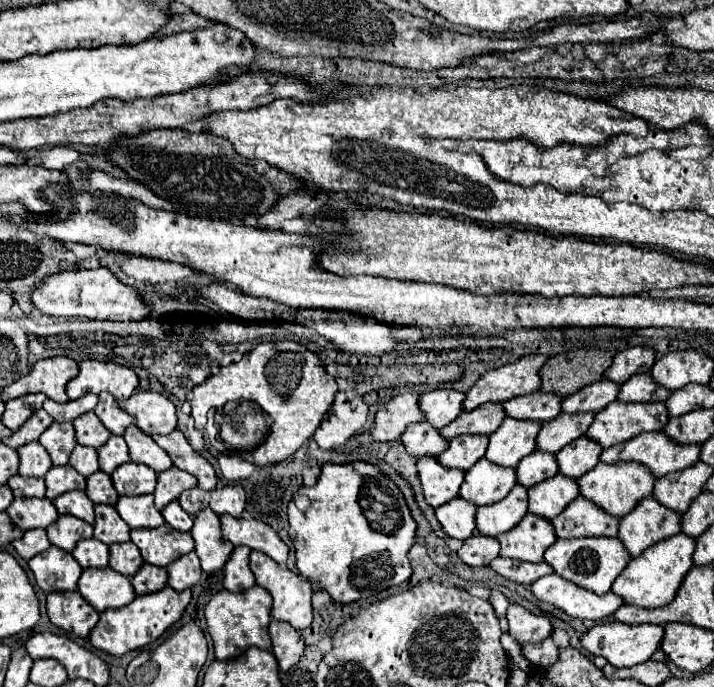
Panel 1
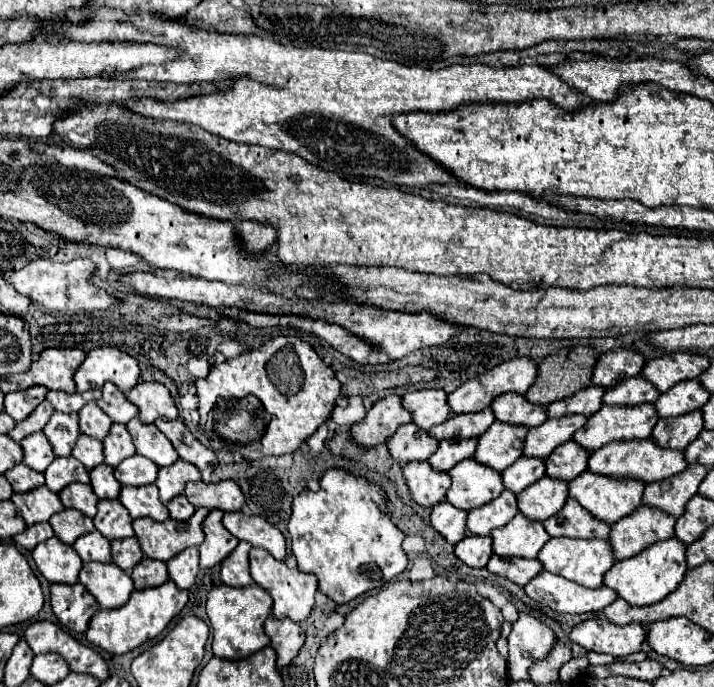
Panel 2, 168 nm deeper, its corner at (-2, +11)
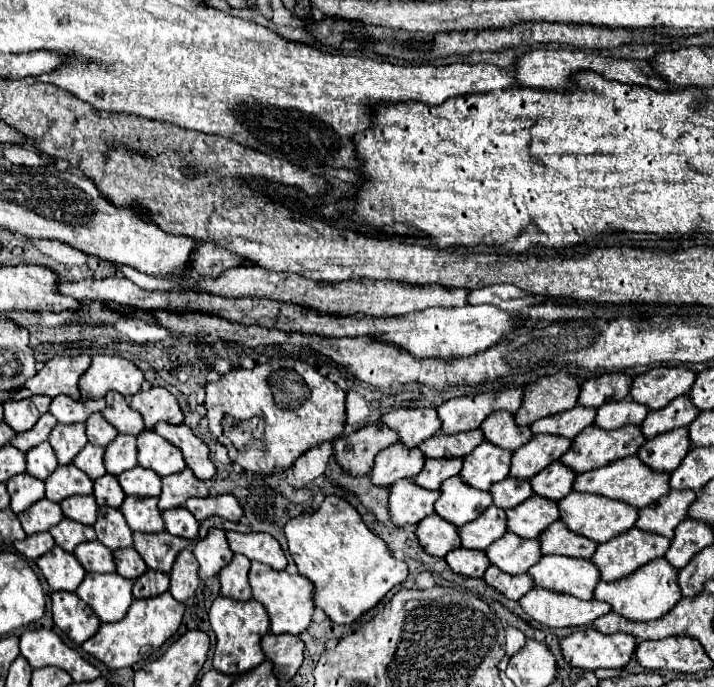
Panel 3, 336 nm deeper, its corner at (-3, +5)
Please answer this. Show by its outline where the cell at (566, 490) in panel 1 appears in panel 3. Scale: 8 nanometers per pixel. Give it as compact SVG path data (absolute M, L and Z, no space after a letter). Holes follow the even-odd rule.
M532 496L520 506L506 510L508 532L518 534L520 538L538 538L554 520L558 520L558 504L546 502L546 498Z

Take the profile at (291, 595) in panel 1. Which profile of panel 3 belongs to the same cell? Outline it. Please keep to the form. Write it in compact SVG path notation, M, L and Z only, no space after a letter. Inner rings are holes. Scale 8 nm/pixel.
M252 562L248 580L250 580L252 598L258 600L266 608L266 612L270 616L272 634L300 636L308 628L308 624L312 620L312 612L314 612L314 602L312 602L314 586L312 586L312 582L308 578L304 578L300 574L288 574L284 570L278 572L278 570L272 570L266 564Z

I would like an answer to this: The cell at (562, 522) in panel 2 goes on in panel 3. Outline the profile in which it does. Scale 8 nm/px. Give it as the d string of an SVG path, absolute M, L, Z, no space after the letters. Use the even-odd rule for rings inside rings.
M562 522L550 524L540 534L540 552L542 554L558 554L558 556L570 556L570 558L582 558L590 560L590 556L596 550L596 542L590 542L588 538L582 538L580 534L574 534L562 526Z

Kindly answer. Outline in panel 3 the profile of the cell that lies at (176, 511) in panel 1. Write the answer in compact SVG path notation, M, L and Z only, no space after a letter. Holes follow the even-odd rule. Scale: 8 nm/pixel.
M178 506L174 510L164 510L162 518L164 518L164 524L166 524L166 532L180 536L180 538L186 538L186 540L198 538L200 524L184 506L182 508Z

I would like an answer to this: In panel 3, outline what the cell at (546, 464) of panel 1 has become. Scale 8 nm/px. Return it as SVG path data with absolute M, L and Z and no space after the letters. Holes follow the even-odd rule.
M504 478L502 482L494 484L490 488L490 494L494 498L494 506L502 508L502 510L508 510L508 508L514 508L518 504L522 504L526 498L530 498L534 492L532 492L532 486L530 486L530 480L516 480L516 478Z

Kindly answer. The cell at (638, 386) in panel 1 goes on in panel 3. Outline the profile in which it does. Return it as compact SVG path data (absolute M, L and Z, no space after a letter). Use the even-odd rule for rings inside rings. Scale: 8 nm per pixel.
M622 400L622 402L608 402L606 406L598 408L594 426L602 430L618 430L626 424L640 426L642 420L646 418L648 410L646 406L638 406L632 400Z

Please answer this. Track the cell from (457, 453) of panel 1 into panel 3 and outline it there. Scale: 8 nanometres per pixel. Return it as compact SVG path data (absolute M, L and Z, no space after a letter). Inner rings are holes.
M450 458L450 462L438 462L438 460L426 460L422 472L412 478L412 482L426 490L440 490L440 484L446 478L452 478L460 474L462 458Z

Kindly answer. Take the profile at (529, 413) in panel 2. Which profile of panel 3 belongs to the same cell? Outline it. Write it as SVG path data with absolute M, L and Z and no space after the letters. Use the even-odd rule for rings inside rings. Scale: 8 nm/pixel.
M502 410L490 414L480 428L486 442L510 452L524 446L532 438L528 426L516 426L512 414L502 414Z

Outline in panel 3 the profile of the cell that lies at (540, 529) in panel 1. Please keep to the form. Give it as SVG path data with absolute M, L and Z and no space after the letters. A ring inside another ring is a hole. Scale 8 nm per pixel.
M506 532L486 550L486 556L490 564L498 566L506 574L524 574L540 560L542 554L538 550L538 540L524 540Z

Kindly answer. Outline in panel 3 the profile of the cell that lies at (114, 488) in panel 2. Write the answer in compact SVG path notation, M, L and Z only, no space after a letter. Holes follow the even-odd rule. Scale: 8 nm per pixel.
M106 474L106 476L102 476L94 482L94 498L96 498L98 506L120 508L126 494L122 492L122 488L118 484L118 478L112 476L112 474Z

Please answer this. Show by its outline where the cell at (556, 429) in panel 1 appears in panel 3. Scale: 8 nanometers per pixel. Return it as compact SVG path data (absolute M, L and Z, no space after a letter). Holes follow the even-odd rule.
M532 438L526 446L514 450L510 478L530 480L548 464L556 462L568 448L570 442L562 442L562 438Z

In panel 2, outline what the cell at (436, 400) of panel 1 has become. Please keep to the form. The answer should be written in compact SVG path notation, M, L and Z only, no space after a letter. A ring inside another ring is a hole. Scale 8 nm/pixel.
M425 388L405 394L403 406L413 412L413 422L421 430L429 430L431 426L441 424L451 416L451 408L447 404L447 392L435 388Z

